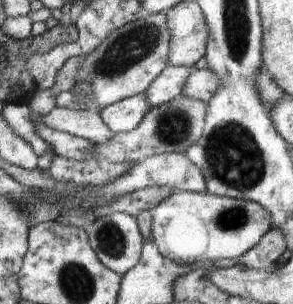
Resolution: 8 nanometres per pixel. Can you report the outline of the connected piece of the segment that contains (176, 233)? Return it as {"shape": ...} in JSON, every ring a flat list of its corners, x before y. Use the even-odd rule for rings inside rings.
{"shape":[[174,191,151,211,152,240,158,251,176,263,200,263,240,257,272,229,270,213,259,203,217,196,206,191]]}

